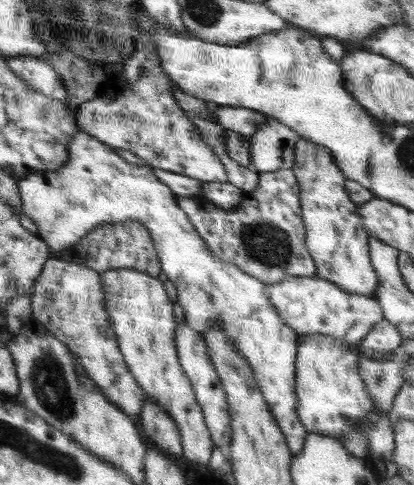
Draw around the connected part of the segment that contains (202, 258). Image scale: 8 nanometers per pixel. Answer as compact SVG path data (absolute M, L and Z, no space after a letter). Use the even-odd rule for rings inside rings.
M77 128L72 140L68 142L68 164L56 168L56 170L42 170L28 172L23 178L17 179L19 193L22 201L22 213L32 219L36 225L37 236L46 243L52 252L59 253L65 247L78 243L86 233L93 231L99 224L125 223L126 221L138 221L148 229L156 255L161 267L161 277L169 279L177 289L178 303L186 314L186 324L197 333L205 333L209 329L223 329L233 341L236 342L237 351L252 366L254 378L259 385L262 396L274 414L280 430L284 432L286 444L293 456L299 455L304 447L304 441L309 434L300 422L296 414L296 357L300 335L288 327L280 318L276 308L270 304L266 294L267 284L259 279L244 273L232 263L217 258L200 237L200 234L188 219L188 215L178 206L176 195L168 187L156 178L154 170L150 166L132 164L128 160L118 156L108 144L102 143L91 134L82 132ZM219 321L218 328L213 325Z

